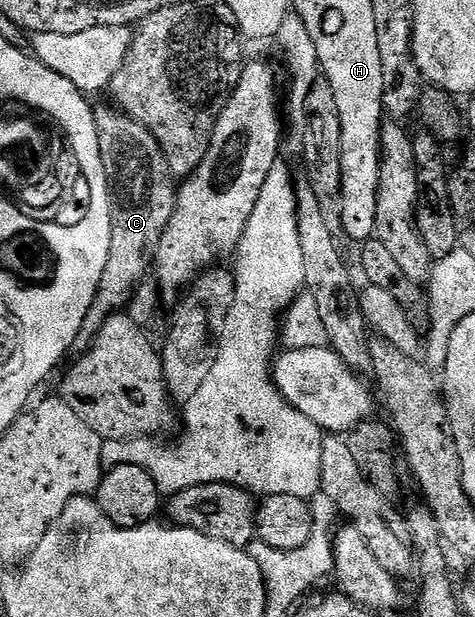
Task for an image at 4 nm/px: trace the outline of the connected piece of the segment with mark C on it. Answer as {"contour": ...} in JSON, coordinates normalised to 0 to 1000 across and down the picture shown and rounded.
{"contour":[[[204,169],[198,182],[206,245],[215,245],[215,271],[223,277],[227,321],[236,331],[232,420],[223,420],[211,470],[202,473],[189,504],[181,504],[181,517],[173,517],[173,530],[152,558],[160,569],[183,566],[215,524],[236,509],[255,506],[278,486],[278,473],[322,434],[328,402],[371,339],[375,306],[333,225],[324,225],[320,214],[272,183],[242,169],[225,169]]]}

